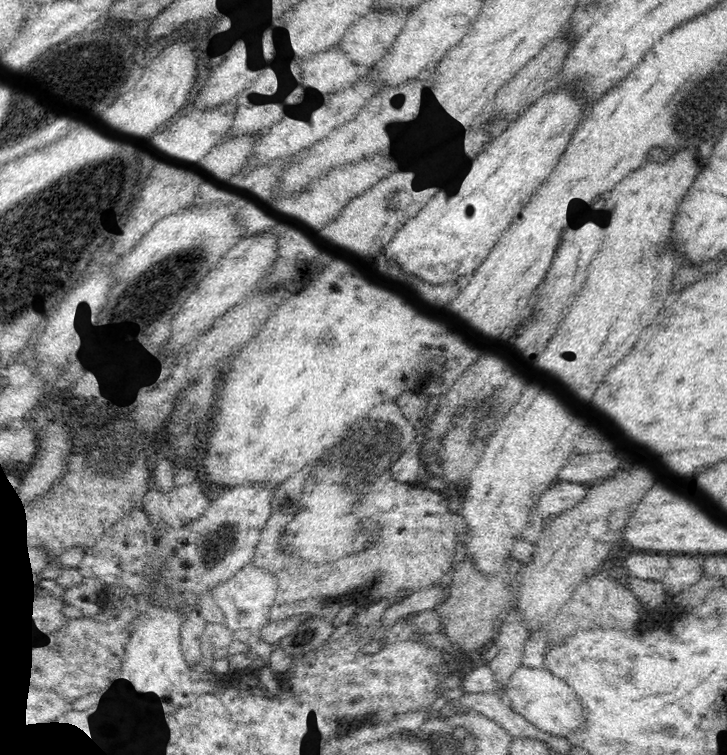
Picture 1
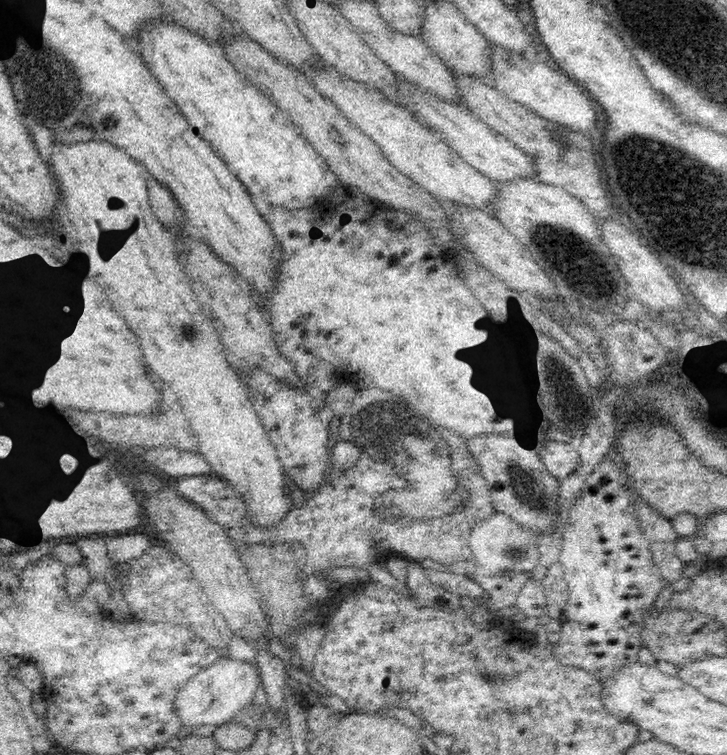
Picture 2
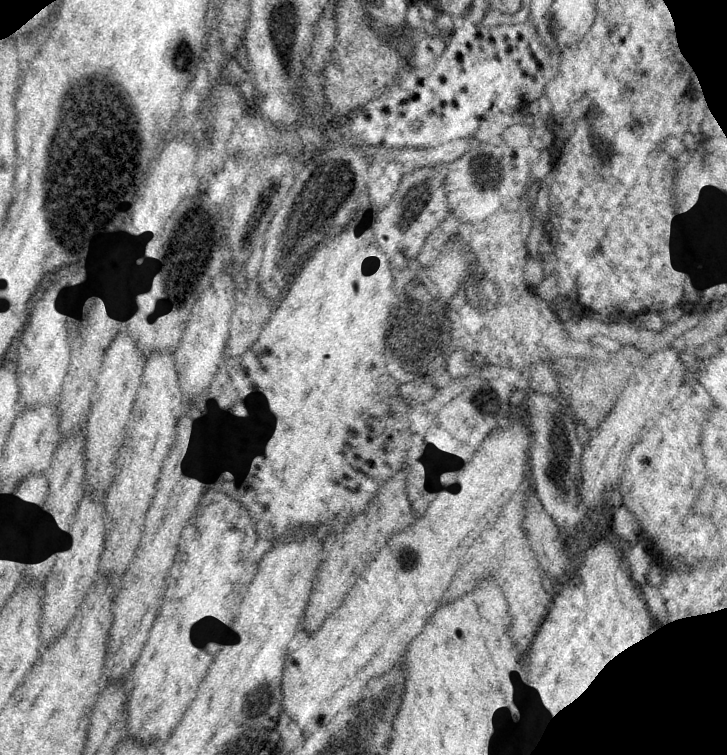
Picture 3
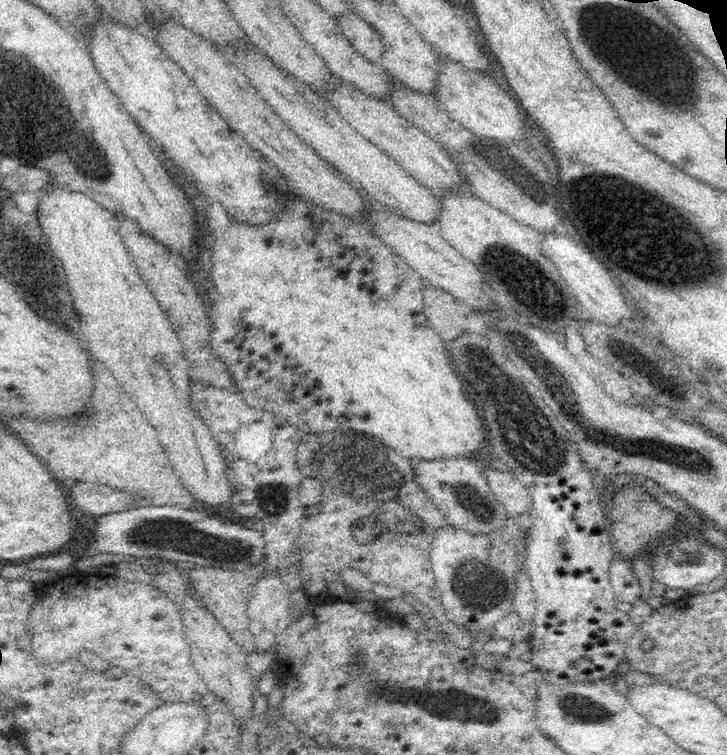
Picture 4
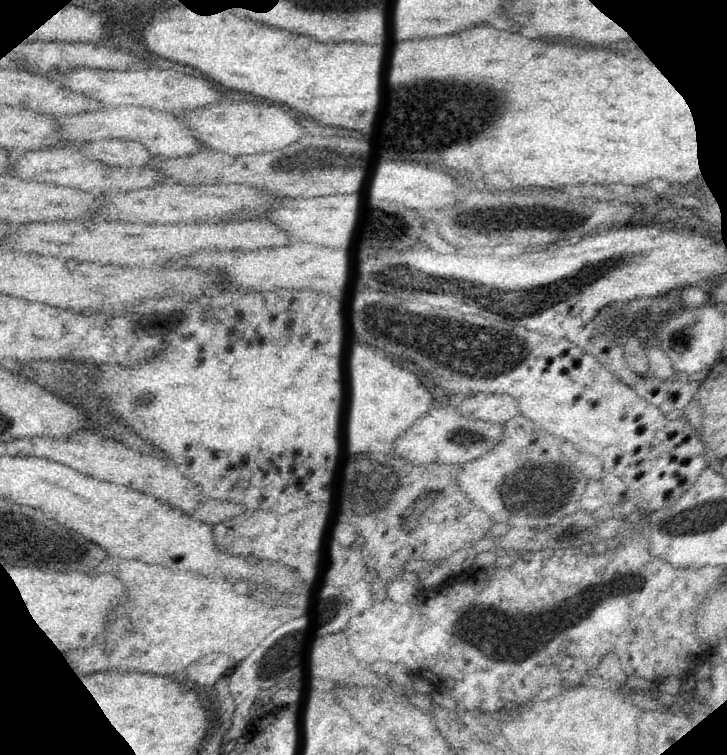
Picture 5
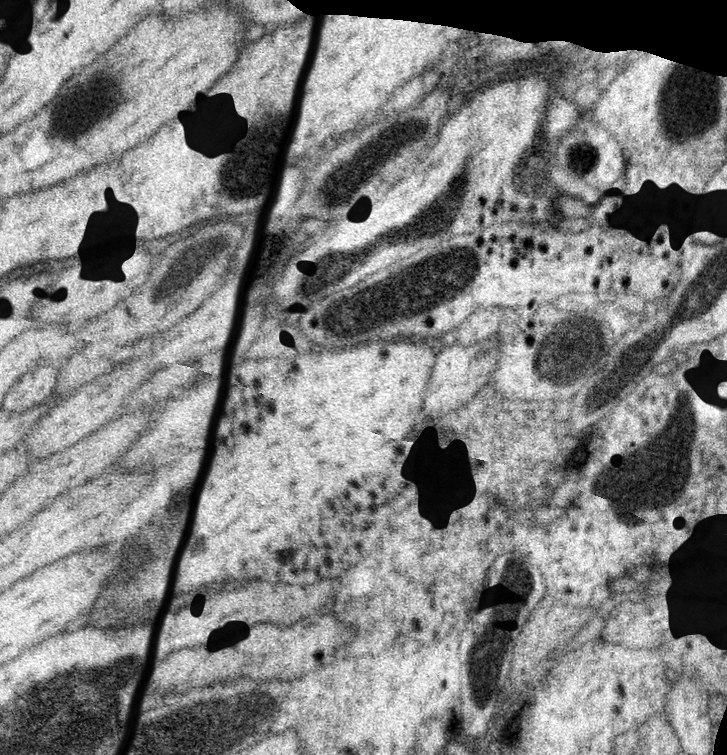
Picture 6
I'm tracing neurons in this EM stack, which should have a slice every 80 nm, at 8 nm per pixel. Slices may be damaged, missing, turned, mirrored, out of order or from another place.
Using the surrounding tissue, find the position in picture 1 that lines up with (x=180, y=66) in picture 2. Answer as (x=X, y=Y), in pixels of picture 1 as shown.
(x=561, y=116)

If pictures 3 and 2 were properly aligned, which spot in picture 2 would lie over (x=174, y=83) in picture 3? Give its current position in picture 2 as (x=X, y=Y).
(x=719, y=308)

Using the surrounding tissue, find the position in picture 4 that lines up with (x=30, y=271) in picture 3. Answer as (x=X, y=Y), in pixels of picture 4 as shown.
(x=578, y=136)

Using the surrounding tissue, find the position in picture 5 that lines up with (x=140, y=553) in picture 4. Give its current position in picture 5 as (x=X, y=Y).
(x=285, y=674)

